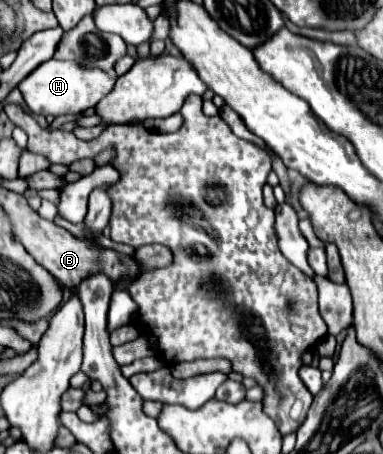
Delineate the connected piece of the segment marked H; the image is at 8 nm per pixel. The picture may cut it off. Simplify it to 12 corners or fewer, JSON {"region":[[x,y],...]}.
{"region":[[50,59],[18,89],[34,115],[78,115],[114,87],[102,69]]}

